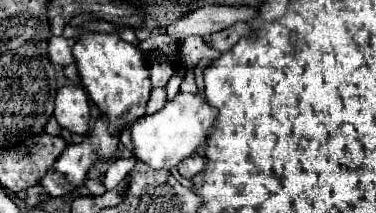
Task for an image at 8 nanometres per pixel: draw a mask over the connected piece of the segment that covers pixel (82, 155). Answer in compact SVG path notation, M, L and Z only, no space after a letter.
M99 116L97 122L95 122L95 130L91 136L87 136L81 144L71 144L65 148L65 152L59 156L59 160L53 164L53 168L45 174L45 178L41 180L41 186L53 196L65 196L69 194L71 190L79 188L85 184L85 176L87 176L87 170L89 166L97 164L97 162L107 162L115 156L115 150L117 150L117 144L119 144L119 138L117 136L111 136L107 132L107 118Z

